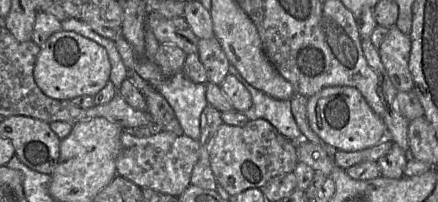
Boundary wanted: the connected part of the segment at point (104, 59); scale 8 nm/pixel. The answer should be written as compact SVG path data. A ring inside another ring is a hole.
M61 30L52 34L40 47L33 76L36 85L48 97L71 100L94 96L109 82L111 65L104 47L73 31Z

